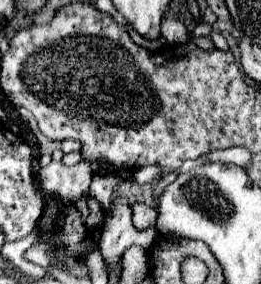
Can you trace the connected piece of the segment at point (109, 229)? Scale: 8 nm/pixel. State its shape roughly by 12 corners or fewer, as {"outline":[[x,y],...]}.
{"outline":[[124,197],[110,205],[102,231],[102,257],[118,267],[122,253],[140,245],[148,249],[156,229],[132,225]]}

